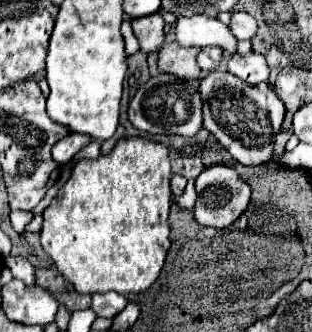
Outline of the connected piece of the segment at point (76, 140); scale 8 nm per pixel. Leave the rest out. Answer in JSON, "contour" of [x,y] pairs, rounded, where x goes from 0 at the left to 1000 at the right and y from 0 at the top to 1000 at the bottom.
{"contour":[[[218,407],[218,413],[199,413],[167,443],[167,473],[173,473],[179,491],[205,497],[205,491],[218,491],[282,431],[288,431],[288,413],[276,413],[276,407]]]}

